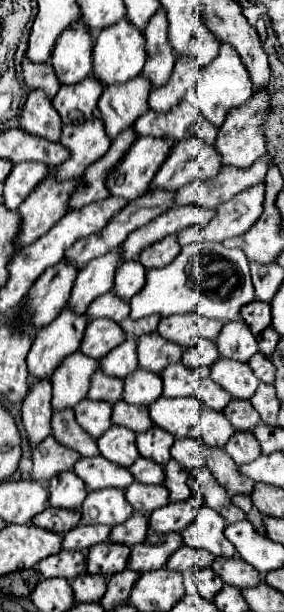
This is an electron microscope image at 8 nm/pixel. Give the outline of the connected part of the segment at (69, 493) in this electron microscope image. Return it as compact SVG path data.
M68 470L66 474L58 474L58 478L50 480L50 506L78 510L86 498L86 484Z

